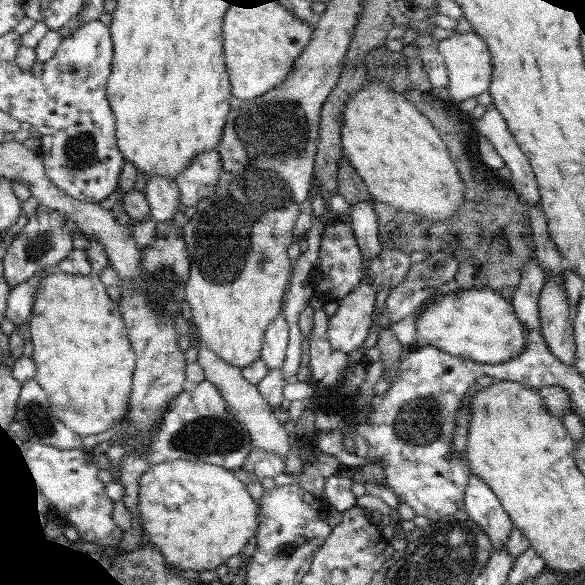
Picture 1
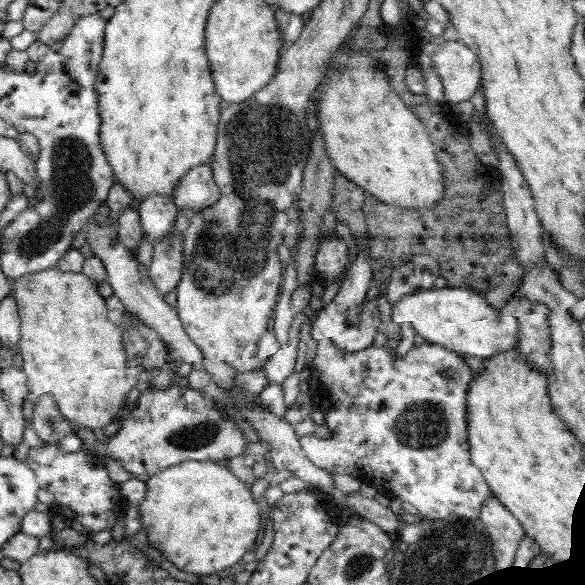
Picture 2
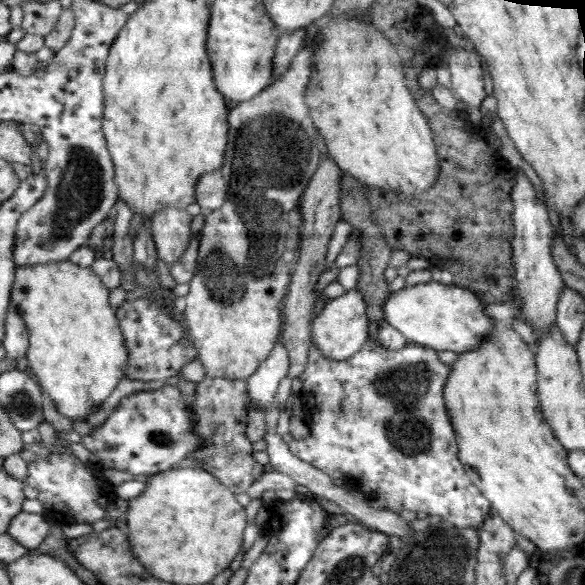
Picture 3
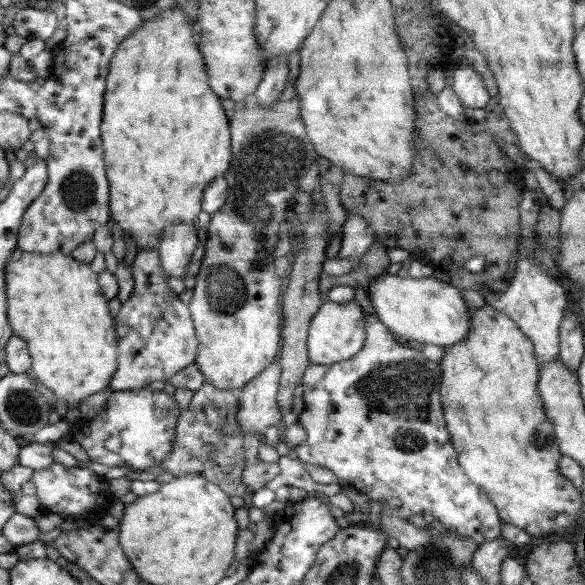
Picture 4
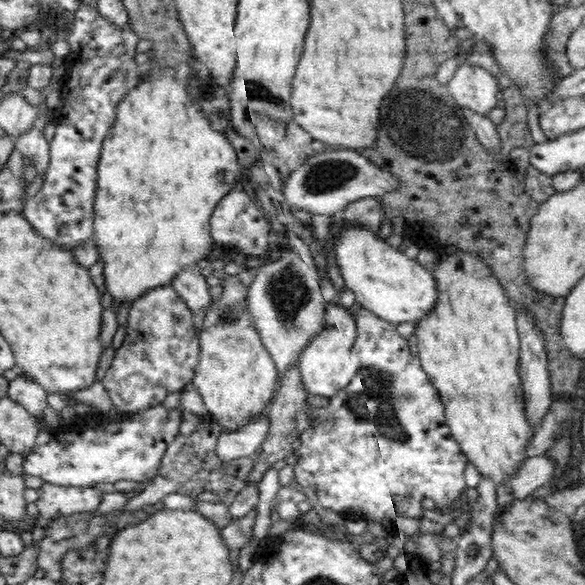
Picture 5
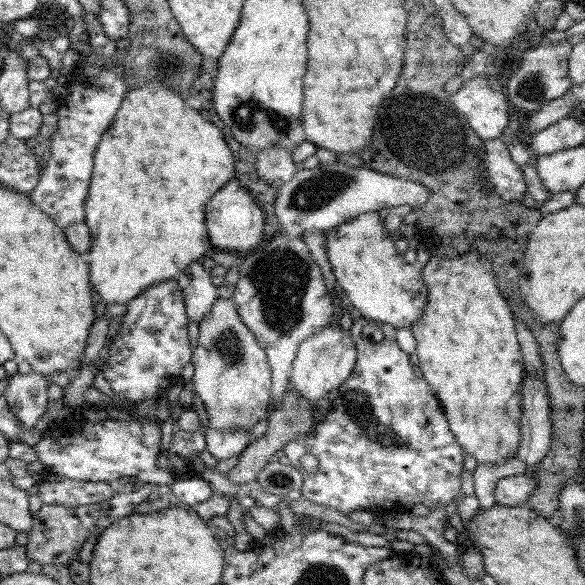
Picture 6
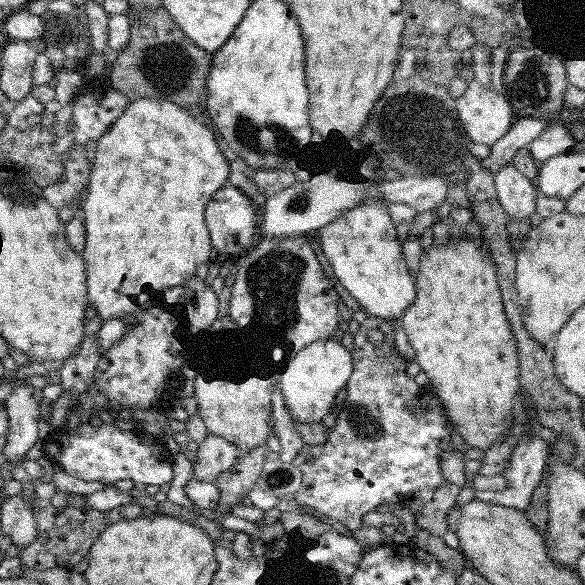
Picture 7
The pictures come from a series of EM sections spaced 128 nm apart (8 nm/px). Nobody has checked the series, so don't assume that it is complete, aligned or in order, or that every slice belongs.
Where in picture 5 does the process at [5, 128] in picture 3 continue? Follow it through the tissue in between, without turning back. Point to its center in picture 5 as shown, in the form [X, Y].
[13, 115]

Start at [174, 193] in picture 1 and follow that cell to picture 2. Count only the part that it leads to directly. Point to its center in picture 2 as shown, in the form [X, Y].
[156, 213]

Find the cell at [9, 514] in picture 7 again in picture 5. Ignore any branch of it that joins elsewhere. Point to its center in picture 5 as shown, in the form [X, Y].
[7, 500]

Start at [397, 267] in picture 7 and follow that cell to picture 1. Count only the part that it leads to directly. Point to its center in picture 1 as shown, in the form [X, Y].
[481, 325]

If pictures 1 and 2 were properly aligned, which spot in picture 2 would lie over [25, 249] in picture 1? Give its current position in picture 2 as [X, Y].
[16, 251]

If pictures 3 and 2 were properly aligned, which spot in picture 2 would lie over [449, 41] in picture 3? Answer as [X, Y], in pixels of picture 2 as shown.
[440, 43]

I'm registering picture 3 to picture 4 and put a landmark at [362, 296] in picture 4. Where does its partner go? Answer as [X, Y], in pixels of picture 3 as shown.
[362, 296]

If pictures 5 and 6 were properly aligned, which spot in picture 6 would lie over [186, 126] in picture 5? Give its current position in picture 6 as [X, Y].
[183, 115]

